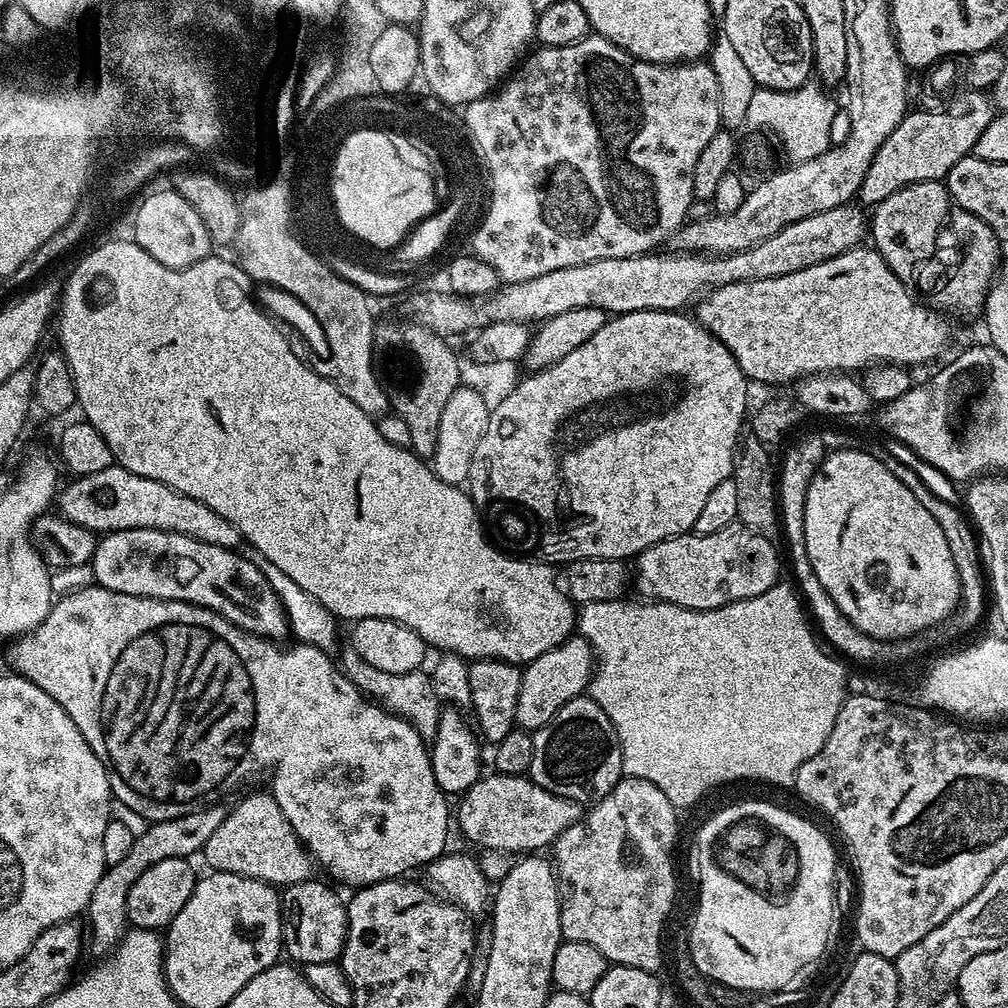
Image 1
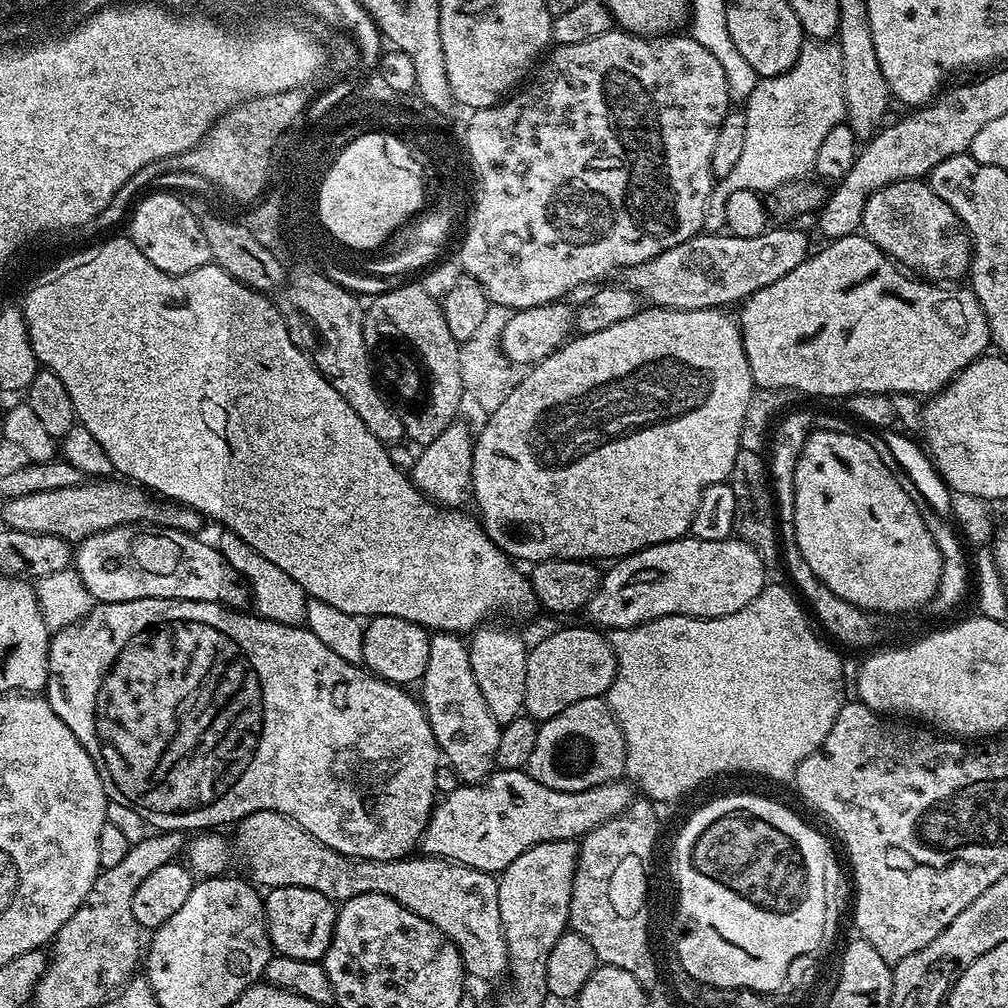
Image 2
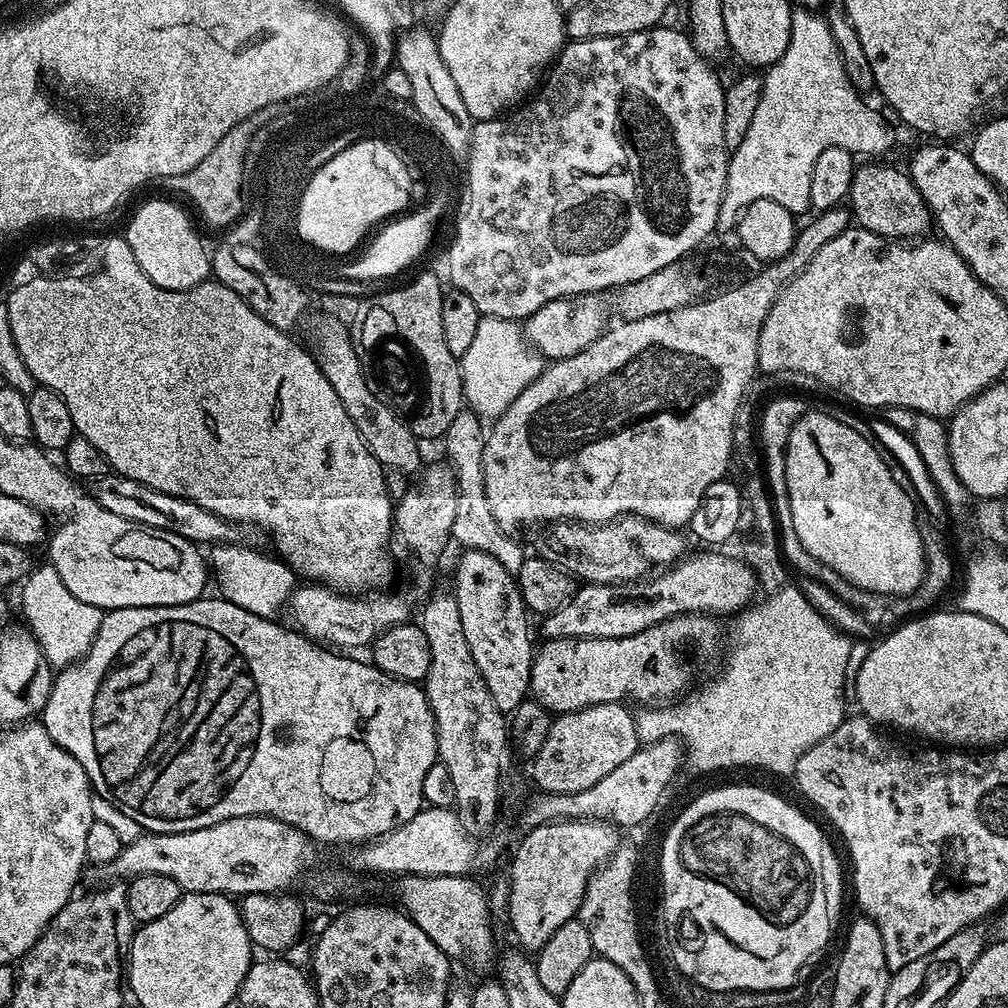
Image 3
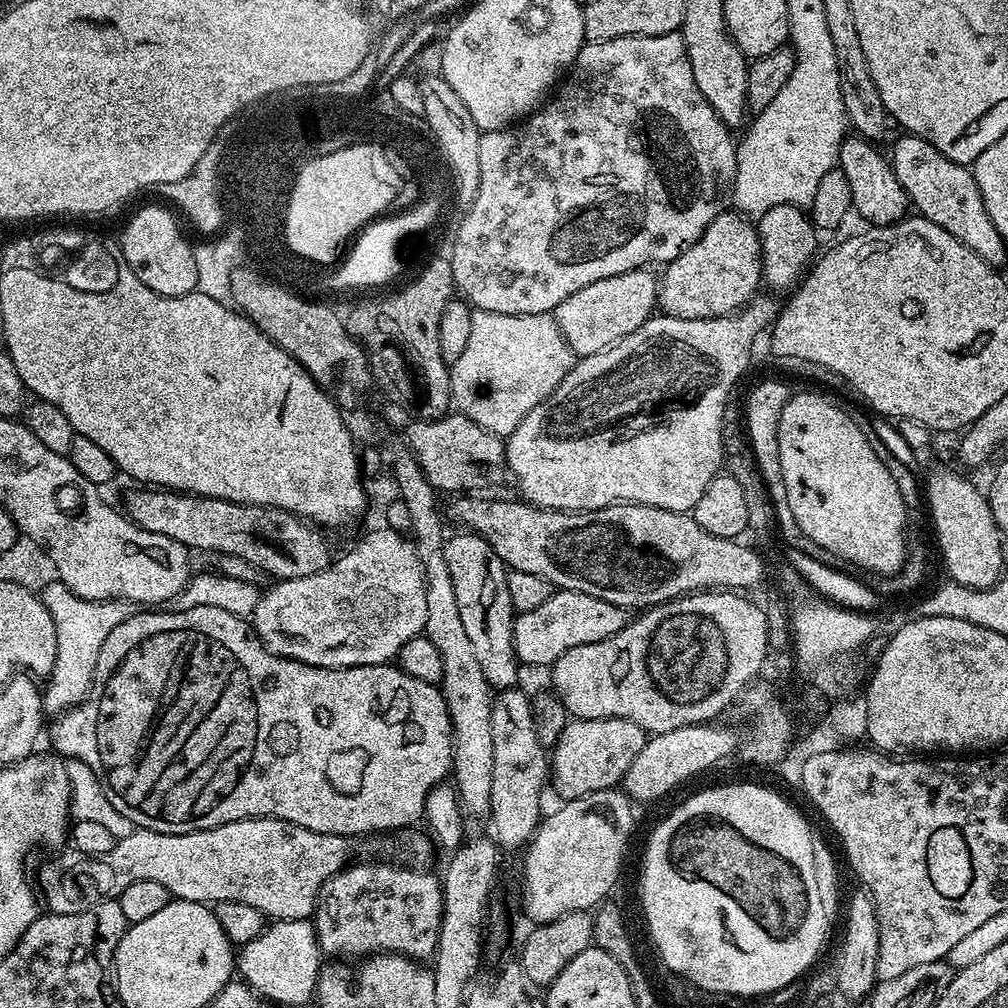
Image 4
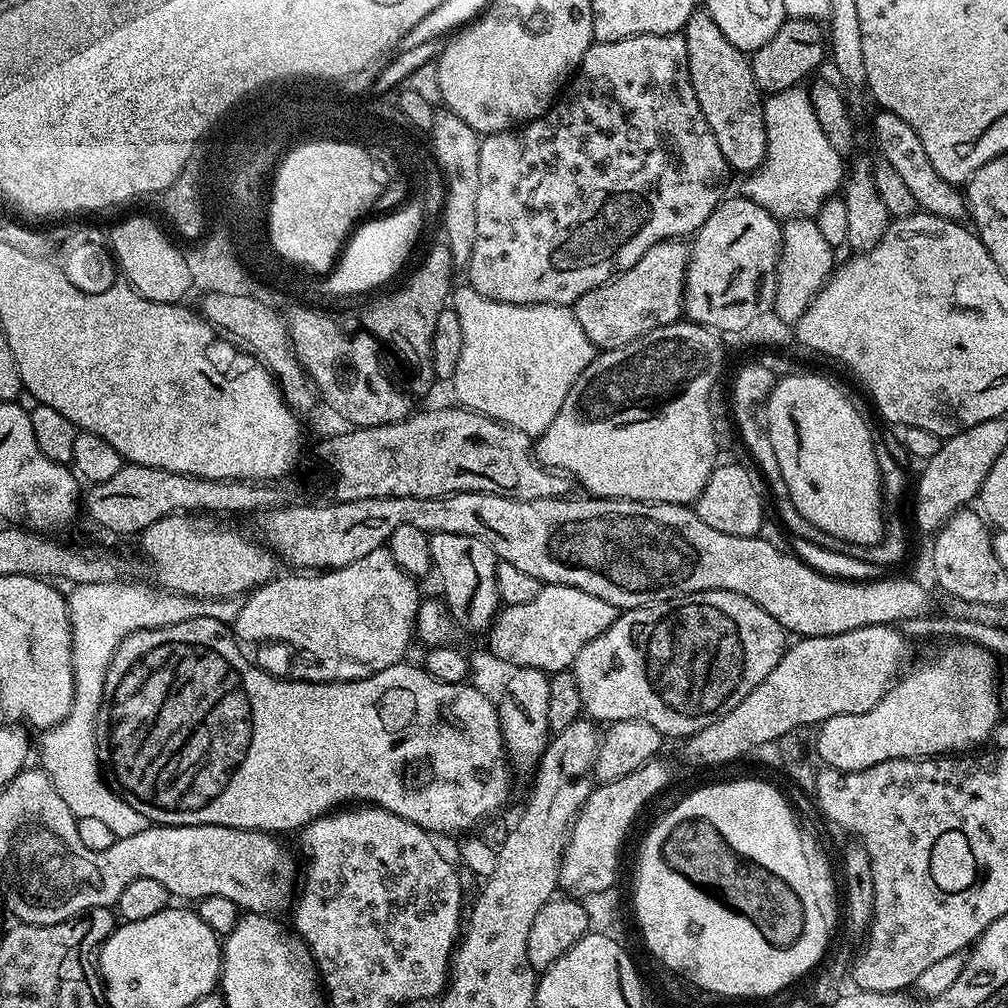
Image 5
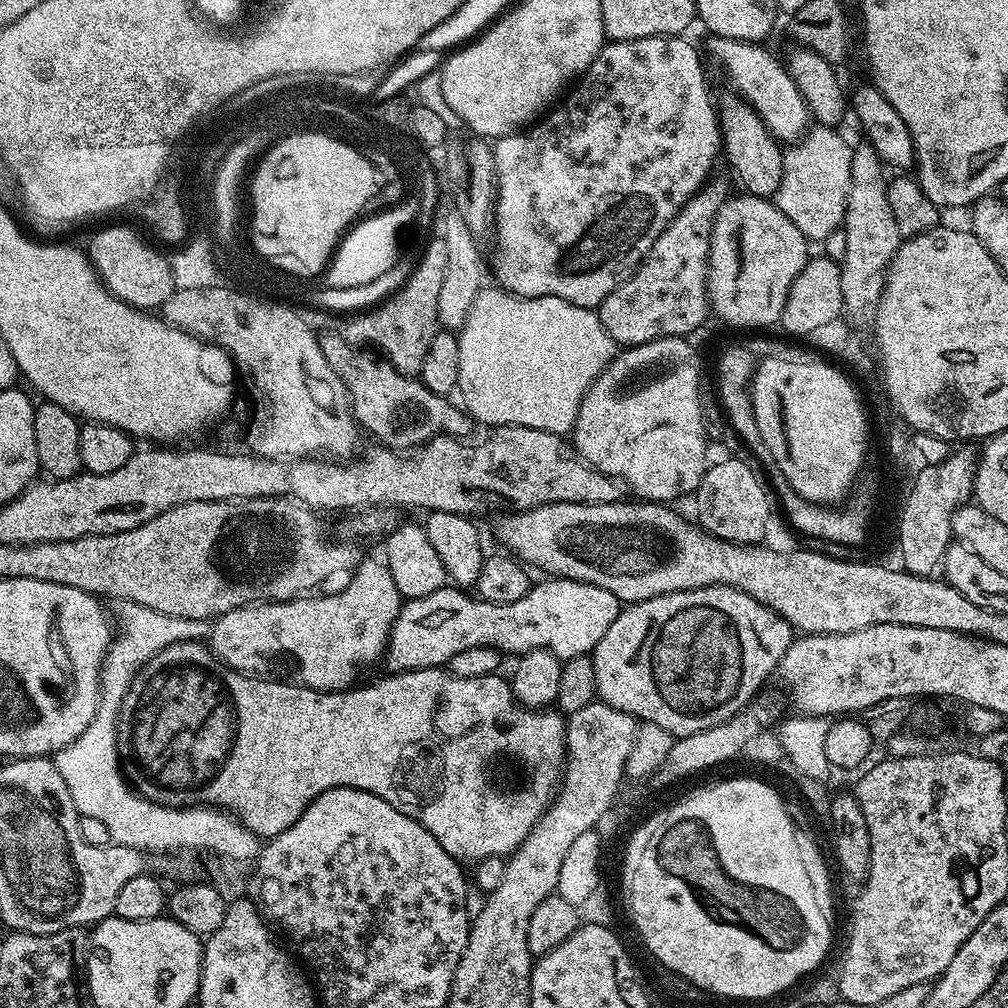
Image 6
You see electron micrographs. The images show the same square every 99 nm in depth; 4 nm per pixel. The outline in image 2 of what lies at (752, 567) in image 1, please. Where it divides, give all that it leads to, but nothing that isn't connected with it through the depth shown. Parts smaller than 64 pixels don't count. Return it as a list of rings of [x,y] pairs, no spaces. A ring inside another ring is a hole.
[[[689,534],[617,559],[609,568],[586,606],[589,621],[600,630],[633,628],[663,616],[722,618],[754,602],[766,587],[765,560],[739,538],[706,542]]]

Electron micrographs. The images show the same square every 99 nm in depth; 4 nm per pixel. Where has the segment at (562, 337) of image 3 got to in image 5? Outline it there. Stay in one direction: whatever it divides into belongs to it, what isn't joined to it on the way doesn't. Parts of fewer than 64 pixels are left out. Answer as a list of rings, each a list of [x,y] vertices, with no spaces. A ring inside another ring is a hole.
[[[683,239],[663,240],[650,246],[634,266],[576,300],[576,318],[596,350],[626,346],[658,326],[670,326],[681,319],[689,251]]]

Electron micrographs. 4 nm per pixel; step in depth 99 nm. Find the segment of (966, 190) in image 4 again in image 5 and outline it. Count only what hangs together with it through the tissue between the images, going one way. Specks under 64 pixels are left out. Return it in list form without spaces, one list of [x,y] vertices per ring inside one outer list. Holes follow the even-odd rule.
[[[880,110],[877,113],[872,120],[872,134],[876,138],[876,150],[879,155],[884,156],[886,162],[894,166],[894,170],[898,170],[898,174],[905,180],[906,186],[913,191],[917,205],[923,211],[947,220],[959,221],[960,215],[963,217],[966,212],[965,193],[957,185],[943,180],[938,170],[930,166],[930,158],[926,158],[926,150],[918,139],[918,134],[910,130],[907,122],[902,122],[902,118],[898,118],[898,114],[893,112]]]

